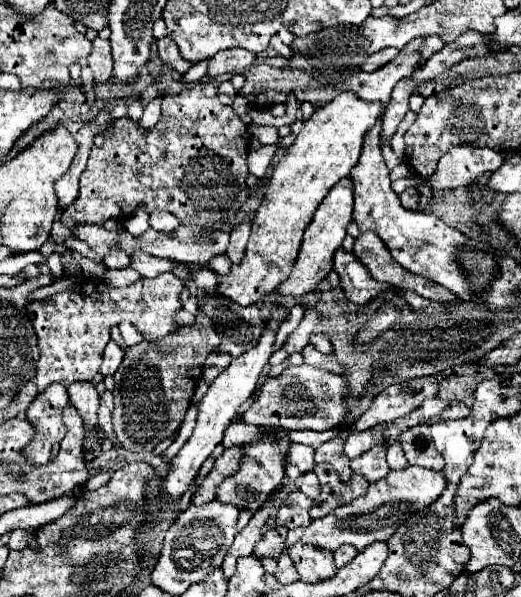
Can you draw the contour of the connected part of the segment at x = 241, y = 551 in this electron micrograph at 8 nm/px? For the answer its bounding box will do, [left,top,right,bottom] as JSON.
[222,492,278,578]

